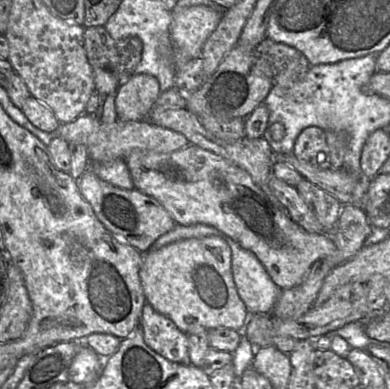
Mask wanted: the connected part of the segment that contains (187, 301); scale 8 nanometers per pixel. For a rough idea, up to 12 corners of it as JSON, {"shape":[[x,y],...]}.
{"shape":[[223,238],[143,254],[146,302],[189,334],[243,332]]}

